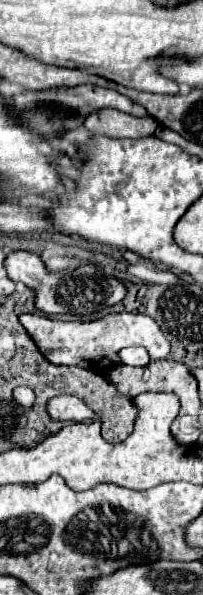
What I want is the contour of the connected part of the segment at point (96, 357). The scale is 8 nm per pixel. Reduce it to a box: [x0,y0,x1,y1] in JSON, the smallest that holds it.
[19,313,169,369]

